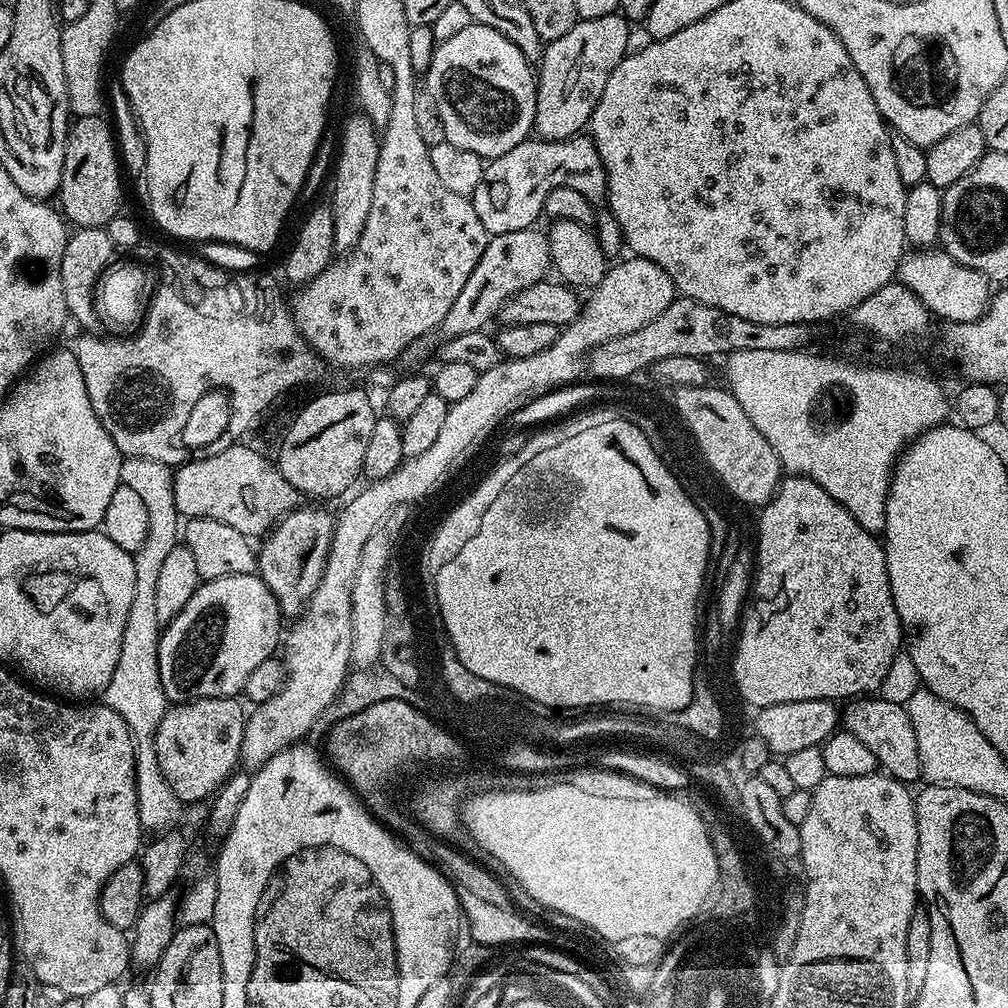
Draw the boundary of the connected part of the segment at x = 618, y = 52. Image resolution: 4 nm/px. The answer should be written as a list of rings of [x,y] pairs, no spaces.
[[[617,14],[597,20],[577,20],[574,30],[545,43],[536,76],[536,123],[534,132],[542,140],[571,140],[589,127],[594,106],[610,82],[610,74],[630,51],[629,21]]]

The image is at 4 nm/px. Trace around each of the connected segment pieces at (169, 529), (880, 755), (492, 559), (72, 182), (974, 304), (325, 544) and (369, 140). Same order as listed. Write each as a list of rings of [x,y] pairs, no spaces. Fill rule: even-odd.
[[[130,456],[121,459],[120,483],[130,486],[146,502],[148,533],[146,542],[134,554],[134,602],[130,602],[130,614],[126,618],[126,630],[122,634],[122,650],[118,650],[118,666],[110,677],[110,686],[102,693],[103,703],[110,706],[126,722],[136,741],[136,793],[138,794],[138,818],[141,829],[168,830],[182,816],[181,801],[170,790],[162,770],[158,766],[156,731],[170,705],[162,690],[162,678],[158,670],[158,646],[162,625],[156,614],[155,590],[162,562],[182,536],[182,517],[174,506],[174,486],[171,467],[150,458]]]
[[[876,694],[856,698],[843,705],[842,724],[846,731],[854,734],[854,738],[859,738],[868,749],[874,750],[877,765],[887,775],[909,786],[921,779],[918,738],[914,738],[914,726],[905,705],[884,701]]]
[[[623,418],[620,422],[611,421],[601,428],[586,430],[584,435],[552,448],[552,452],[544,452],[543,458],[534,461],[534,466],[529,465],[516,476],[500,500],[492,504],[492,512],[484,516],[478,542],[463,547],[452,564],[440,572],[437,605],[444,632],[462,666],[479,677],[493,675],[508,685],[516,684],[525,692],[525,697],[534,702],[553,710],[584,708],[587,704],[637,704],[640,708],[653,708],[651,711],[656,714],[680,712],[692,700],[696,607],[708,572],[708,552],[712,551],[711,531],[703,510],[685,491],[646,434],[631,419]]]
[[[103,115],[98,116],[81,116],[71,121],[68,130],[68,141],[66,142],[66,154],[64,155],[64,161],[62,162],[62,182],[60,183],[60,190],[58,193],[59,211],[62,213],[65,221],[69,225],[76,228],[107,228],[110,218],[121,215],[122,208],[120,208],[120,172],[122,173],[122,160],[118,155],[118,141],[114,135],[114,128],[111,123],[108,124],[104,121]]]
[[[916,250],[905,255],[900,261],[898,280],[927,306],[935,319],[937,316],[948,324],[974,322],[982,318],[994,295],[993,289],[988,289],[988,277],[978,270],[970,270],[970,266],[962,266],[962,262],[950,258],[950,254],[943,250]]]
[[[301,506],[277,520],[275,528],[263,537],[258,548],[258,575],[270,586],[285,617],[299,617],[314,594],[324,573],[332,535],[336,529],[336,516],[324,508]]]
[[[363,114],[352,116],[340,132],[340,153],[336,156],[336,185],[332,188],[330,207],[334,218],[336,252],[347,253],[362,238],[366,217],[370,215],[370,201],[374,198],[374,174],[378,170],[380,139],[377,125]]]

